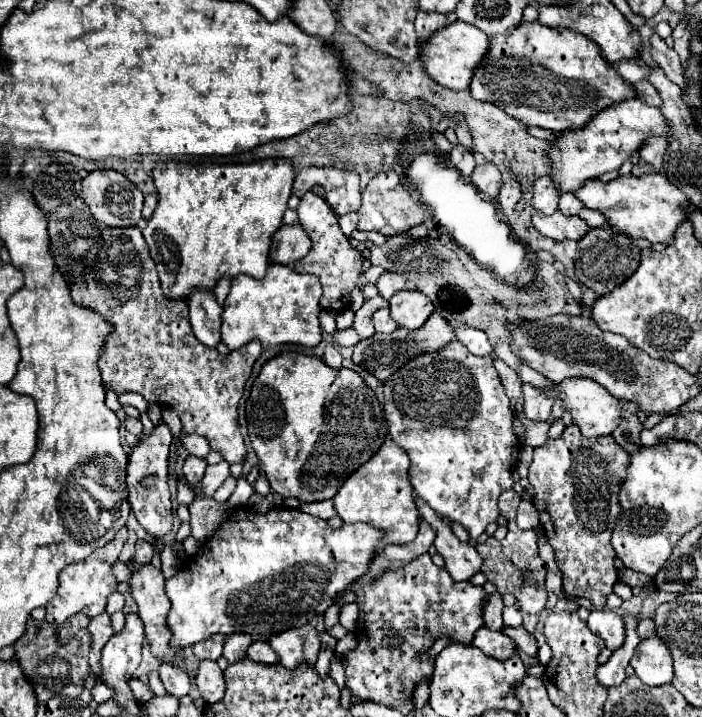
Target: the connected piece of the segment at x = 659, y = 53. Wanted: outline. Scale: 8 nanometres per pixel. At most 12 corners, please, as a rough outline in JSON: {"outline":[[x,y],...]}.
{"outline":[[652,37],[652,55],[666,77],[686,91],[678,53]]}

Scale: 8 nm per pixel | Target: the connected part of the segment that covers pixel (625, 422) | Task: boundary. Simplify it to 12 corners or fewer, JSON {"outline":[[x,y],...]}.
{"outline":[[622,411],[612,437],[632,455],[644,445],[644,425],[636,415]]}

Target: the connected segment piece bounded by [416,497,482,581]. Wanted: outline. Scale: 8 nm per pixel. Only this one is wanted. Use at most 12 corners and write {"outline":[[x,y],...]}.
{"outline":[[416,497],[420,517],[436,531],[434,547],[454,581],[480,571],[482,557]]}

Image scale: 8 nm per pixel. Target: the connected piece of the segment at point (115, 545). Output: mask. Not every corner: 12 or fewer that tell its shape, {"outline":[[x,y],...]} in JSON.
{"outline":[[126,527],[60,575],[48,623],[104,613]]}

